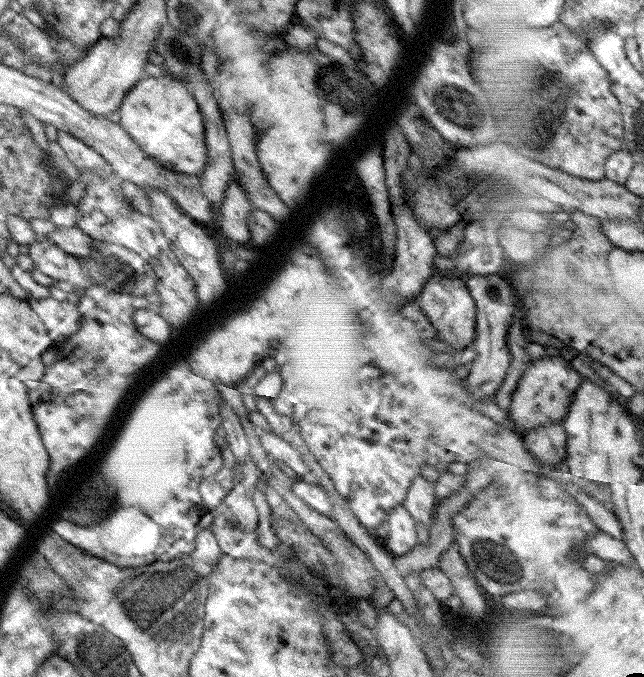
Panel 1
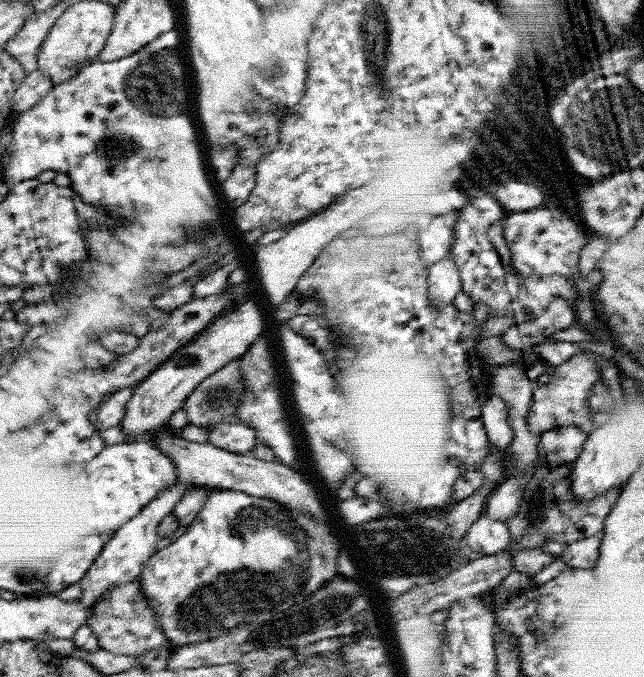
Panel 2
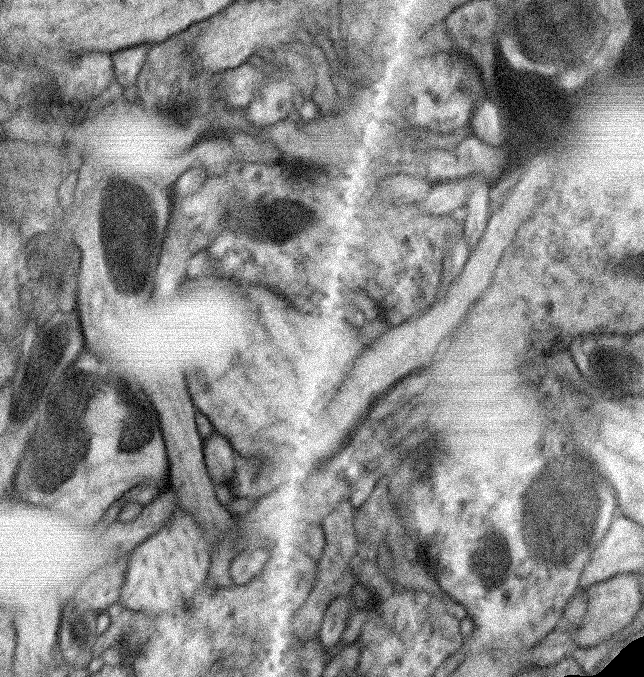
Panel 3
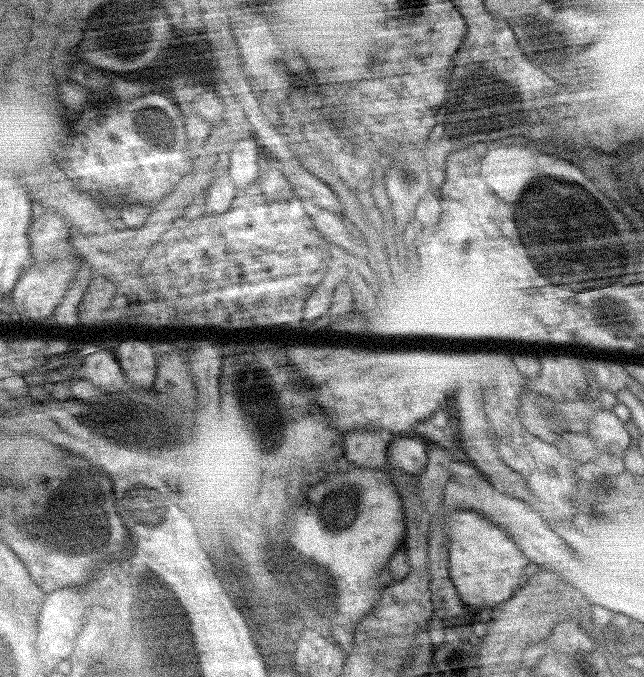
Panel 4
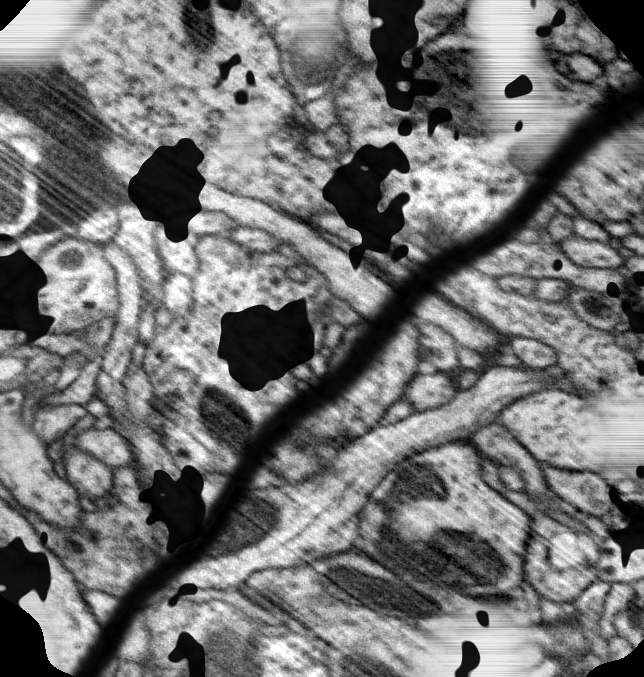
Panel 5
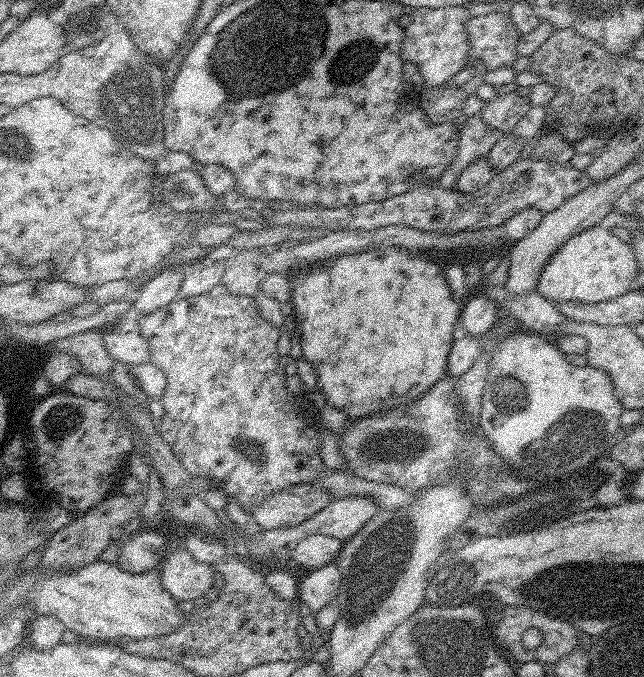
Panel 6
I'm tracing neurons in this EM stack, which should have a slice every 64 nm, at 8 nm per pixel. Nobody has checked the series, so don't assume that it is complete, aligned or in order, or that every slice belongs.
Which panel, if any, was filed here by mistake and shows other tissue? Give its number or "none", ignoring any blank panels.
none

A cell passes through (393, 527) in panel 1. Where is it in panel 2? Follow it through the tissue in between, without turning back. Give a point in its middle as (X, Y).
(435, 243)

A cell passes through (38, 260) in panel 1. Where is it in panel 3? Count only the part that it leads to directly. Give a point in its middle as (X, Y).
(330, 633)

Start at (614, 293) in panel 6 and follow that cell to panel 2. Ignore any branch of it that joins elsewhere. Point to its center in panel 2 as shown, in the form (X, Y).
(120, 482)

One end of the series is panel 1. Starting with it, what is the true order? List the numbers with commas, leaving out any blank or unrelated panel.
1, 4, 6, 5, 3, 2

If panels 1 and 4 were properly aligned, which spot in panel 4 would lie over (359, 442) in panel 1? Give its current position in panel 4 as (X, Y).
(272, 248)

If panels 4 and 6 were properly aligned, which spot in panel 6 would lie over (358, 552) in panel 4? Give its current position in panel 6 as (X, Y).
(551, 383)

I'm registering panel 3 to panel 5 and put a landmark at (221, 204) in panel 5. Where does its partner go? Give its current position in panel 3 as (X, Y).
(491, 247)

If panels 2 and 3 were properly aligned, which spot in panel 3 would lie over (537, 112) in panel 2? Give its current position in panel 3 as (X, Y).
(570, 103)

